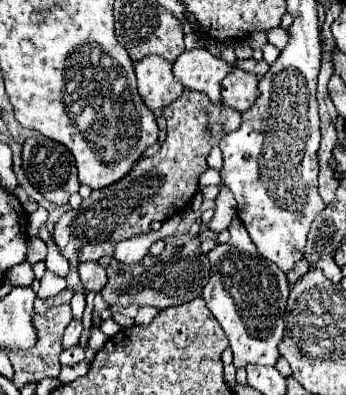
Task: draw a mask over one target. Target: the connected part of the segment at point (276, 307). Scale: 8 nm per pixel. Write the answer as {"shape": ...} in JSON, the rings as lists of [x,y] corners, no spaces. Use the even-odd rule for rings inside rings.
{"shape":[[[249,234],[247,252],[245,248],[219,244],[209,252],[209,260],[213,268],[209,284],[203,288],[203,300],[229,338],[235,368],[245,368],[249,364],[275,366],[281,356],[277,346],[283,340],[283,314],[289,298],[289,282],[285,274],[275,264],[259,256]]]}

